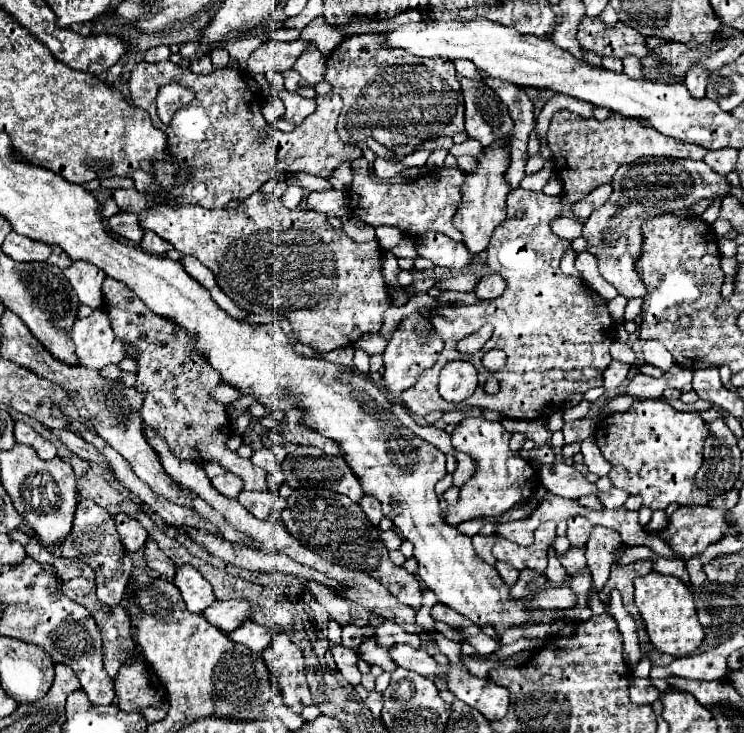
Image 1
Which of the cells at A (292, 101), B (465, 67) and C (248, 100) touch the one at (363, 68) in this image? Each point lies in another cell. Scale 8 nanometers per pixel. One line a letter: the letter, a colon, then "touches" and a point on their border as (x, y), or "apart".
A: apart
B: touches (454, 68)
C: touches (337, 121)

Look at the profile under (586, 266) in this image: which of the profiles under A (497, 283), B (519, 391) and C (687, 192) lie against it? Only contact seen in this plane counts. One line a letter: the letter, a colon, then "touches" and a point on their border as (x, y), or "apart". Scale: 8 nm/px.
A: apart
B: touches (594, 289)
C: touches (600, 272)

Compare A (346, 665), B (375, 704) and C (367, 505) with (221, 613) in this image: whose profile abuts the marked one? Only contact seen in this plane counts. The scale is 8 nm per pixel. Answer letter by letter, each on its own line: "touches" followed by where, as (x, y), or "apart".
A: apart
B: apart
C: apart

